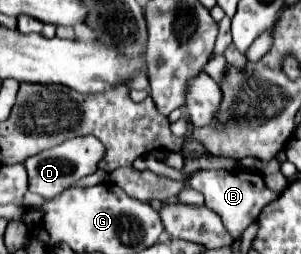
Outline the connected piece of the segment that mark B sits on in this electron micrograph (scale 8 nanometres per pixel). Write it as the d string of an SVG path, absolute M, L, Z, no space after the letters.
M205 170L205 172L193 172L185 174L187 188L193 188L205 196L205 204L209 210L217 212L225 224L225 228L231 232L233 238L237 238L257 216L259 212L277 198L275 192L271 192L265 182L263 174L251 174L245 170L229 172L229 170Z

